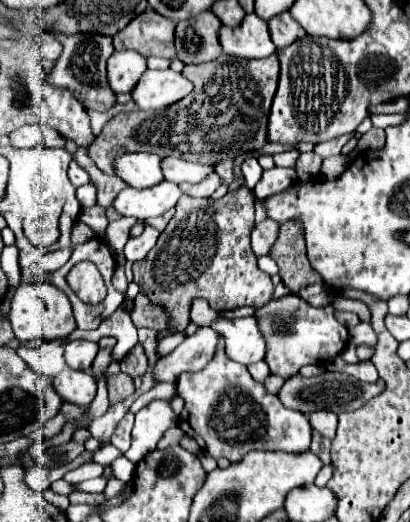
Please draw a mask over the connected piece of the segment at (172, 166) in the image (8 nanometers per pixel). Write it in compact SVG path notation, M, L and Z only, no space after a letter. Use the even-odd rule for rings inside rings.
M161 158L161 172L163 172L165 180L169 180L173 184L183 184L183 182L197 184L213 172L213 166L185 162L181 158Z

